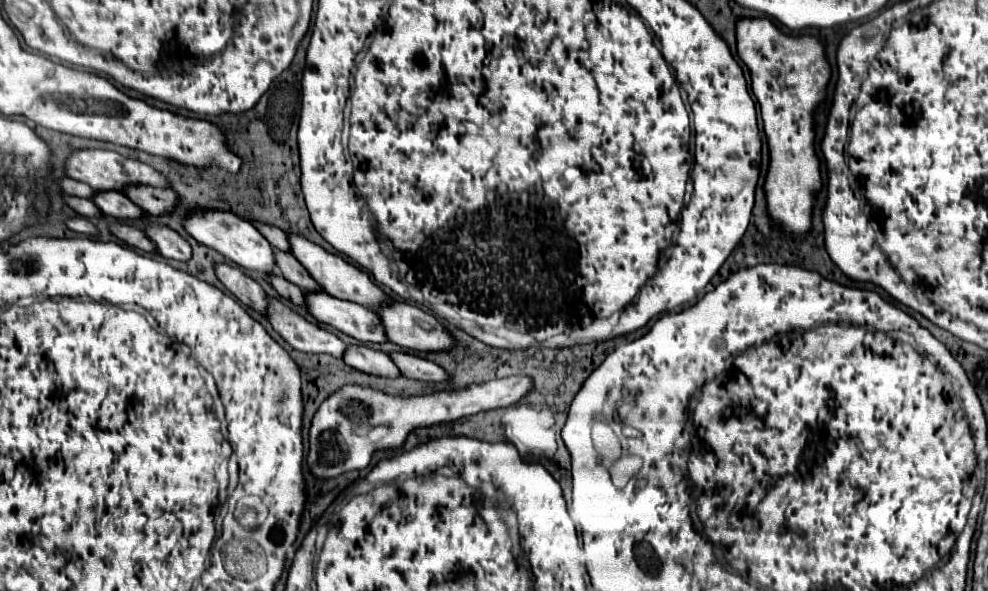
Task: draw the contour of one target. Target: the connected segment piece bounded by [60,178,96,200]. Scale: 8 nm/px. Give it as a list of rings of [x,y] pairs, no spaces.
[[[64,178],[64,180],[60,182],[60,186],[64,188],[66,194],[70,194],[70,196],[80,196],[80,198],[88,198],[88,200],[96,194],[92,186],[82,184],[82,182],[78,182],[78,180],[72,180],[72,178]]]

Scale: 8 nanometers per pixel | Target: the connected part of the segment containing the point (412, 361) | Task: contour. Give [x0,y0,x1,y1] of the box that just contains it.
[390,352,452,382]

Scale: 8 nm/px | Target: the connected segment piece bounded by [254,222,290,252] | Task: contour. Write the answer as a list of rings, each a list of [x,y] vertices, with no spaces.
[[[254,222],[254,226],[258,228],[258,232],[260,232],[274,248],[278,248],[278,250],[282,250],[282,252],[290,252],[290,242],[288,242],[286,234],[284,234],[280,228],[268,226],[268,224],[262,224],[262,222]]]

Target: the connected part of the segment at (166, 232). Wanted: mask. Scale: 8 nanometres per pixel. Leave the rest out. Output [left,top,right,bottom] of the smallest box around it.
[146,226,192,262]

